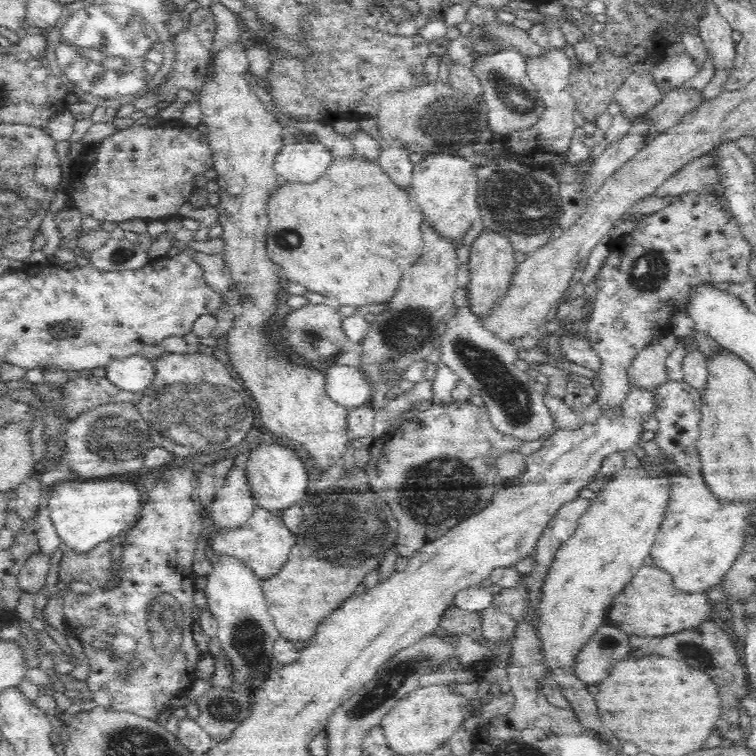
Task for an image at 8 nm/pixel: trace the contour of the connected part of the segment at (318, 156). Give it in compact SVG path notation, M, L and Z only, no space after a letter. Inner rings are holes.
M318 140L283 144L276 154L274 168L287 181L310 183L326 172L332 158L326 145Z

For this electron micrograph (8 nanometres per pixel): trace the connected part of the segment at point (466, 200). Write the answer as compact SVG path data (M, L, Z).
M425 154L426 157L415 164L411 190L430 222L432 230L441 238L454 241L465 238L474 228L474 221L479 218L478 191L479 178L477 167L469 158L455 157L448 154Z

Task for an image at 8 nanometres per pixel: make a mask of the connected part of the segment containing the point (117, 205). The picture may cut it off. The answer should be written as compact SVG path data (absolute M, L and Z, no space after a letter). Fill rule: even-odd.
M132 125L121 129L100 141L94 150L96 162L92 166L92 152L84 156L84 172L70 183L67 191L74 206L83 217L92 217L97 221L121 223L132 219L156 220L178 213L180 207L188 202L192 190L196 187L194 176L212 168L209 140L203 128L172 126L149 127Z

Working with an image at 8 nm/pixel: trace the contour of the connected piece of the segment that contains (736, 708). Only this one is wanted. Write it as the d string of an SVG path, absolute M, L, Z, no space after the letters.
M715 621L705 622L701 627L685 630L674 634L674 658L684 660L696 670L712 676L721 701L721 718L716 722L715 728L723 740L732 740L730 748L748 748L748 738L740 727L740 714L742 714L741 700L748 696L750 692L749 674L744 658L740 657L740 652L726 632L723 625Z

